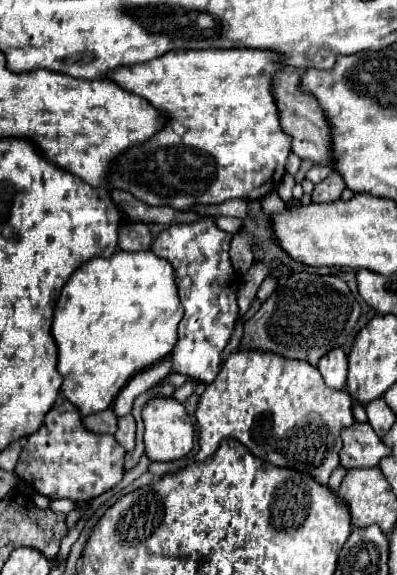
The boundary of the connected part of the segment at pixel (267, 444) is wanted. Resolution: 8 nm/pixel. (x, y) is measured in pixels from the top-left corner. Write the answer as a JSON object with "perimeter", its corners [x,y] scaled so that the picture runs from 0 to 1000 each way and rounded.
{"perimeter":[[[594,610],[559,631],[544,659],[529,670],[519,670],[519,680],[504,687],[494,732],[504,753],[499,757],[504,784],[481,797],[438,803],[383,803],[375,819],[385,826],[411,828],[481,805],[514,802],[519,795],[544,788],[559,763],[589,760],[605,770],[615,770],[625,784],[635,784],[635,791],[645,791],[650,798],[665,798],[695,812],[725,812],[786,826],[801,840],[821,843],[831,823],[851,812],[851,784],[861,781],[856,750],[866,743],[882,743],[892,736],[892,725],[887,725],[887,694],[877,690],[877,683],[866,677],[846,680],[821,673],[806,645],[776,628],[720,624],[710,617],[670,610]]]}

